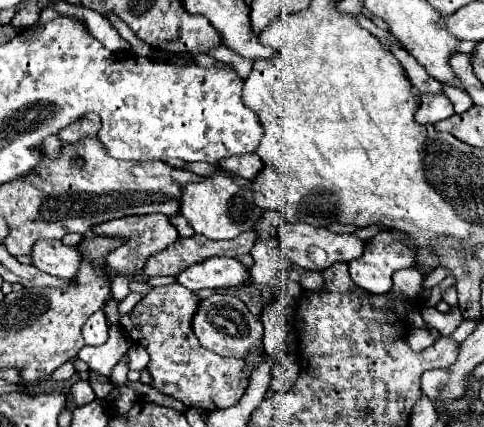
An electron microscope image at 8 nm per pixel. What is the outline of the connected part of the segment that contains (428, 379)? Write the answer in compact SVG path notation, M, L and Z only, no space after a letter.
M428 370L422 374L422 392L438 406L438 394L448 380L448 370Z

